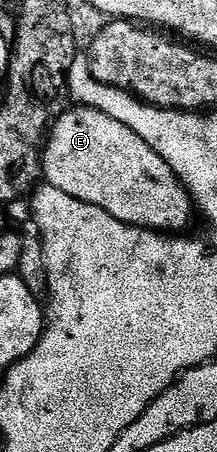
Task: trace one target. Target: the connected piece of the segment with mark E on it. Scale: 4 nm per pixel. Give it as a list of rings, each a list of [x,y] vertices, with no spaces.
[[[72,107],[53,121],[42,146],[42,177],[47,184],[58,187],[58,191],[66,191],[66,195],[82,199],[82,203],[102,207],[102,211],[114,219],[136,229],[155,231],[160,235],[180,235],[191,223],[192,213],[194,217],[192,197],[178,175],[174,175],[170,163],[166,163],[166,159],[162,159],[146,139],[138,136],[135,129],[126,127],[126,123],[118,119],[110,119],[110,115],[97,109]]]

